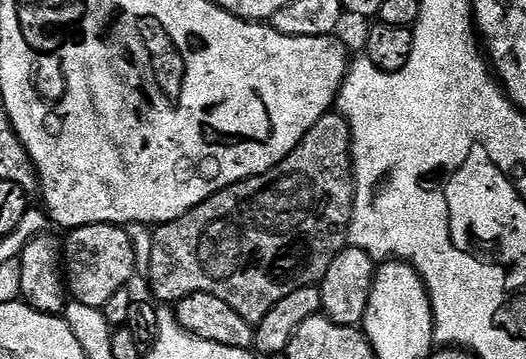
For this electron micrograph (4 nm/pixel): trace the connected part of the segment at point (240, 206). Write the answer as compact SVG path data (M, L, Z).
M339 113L324 115L279 165L207 197L183 217L160 224L153 231L147 268L152 298L161 305L176 305L189 295L211 293L211 297L227 301L243 321L256 325L295 289L320 284L327 269L331 269L331 261L347 245L355 196L349 123Z

